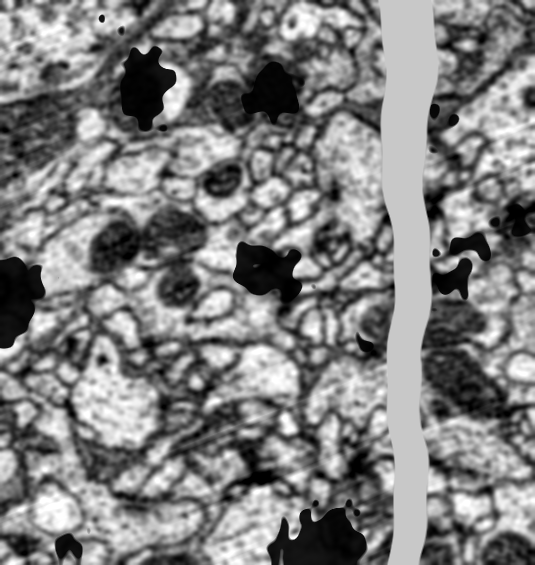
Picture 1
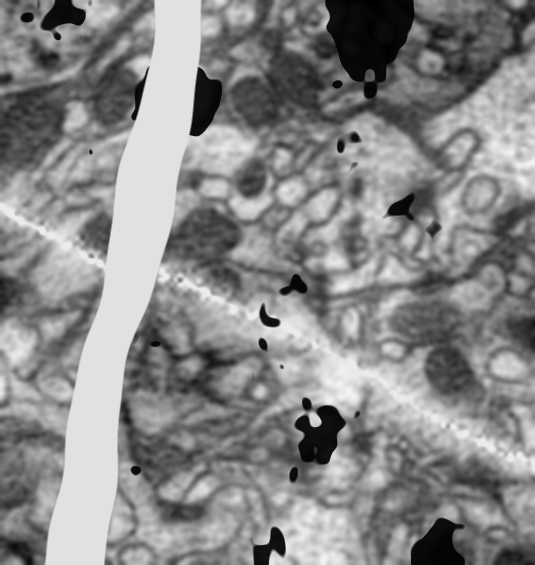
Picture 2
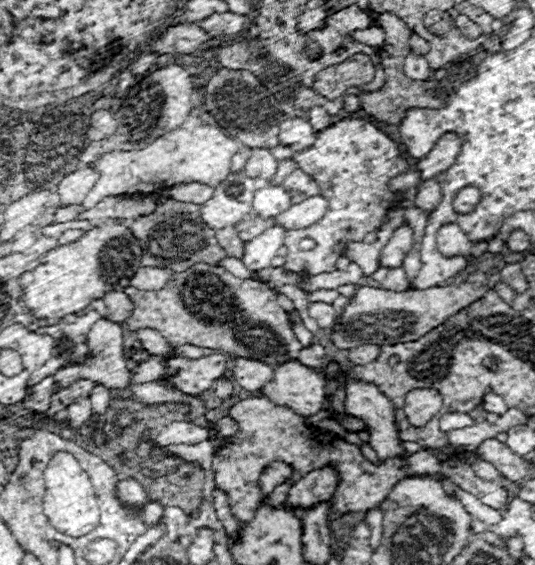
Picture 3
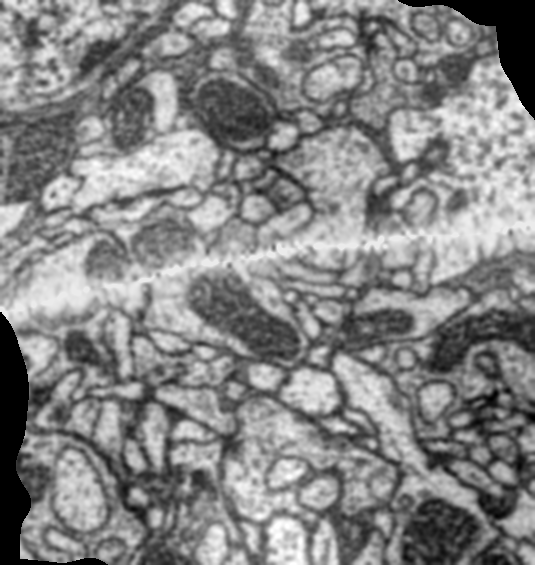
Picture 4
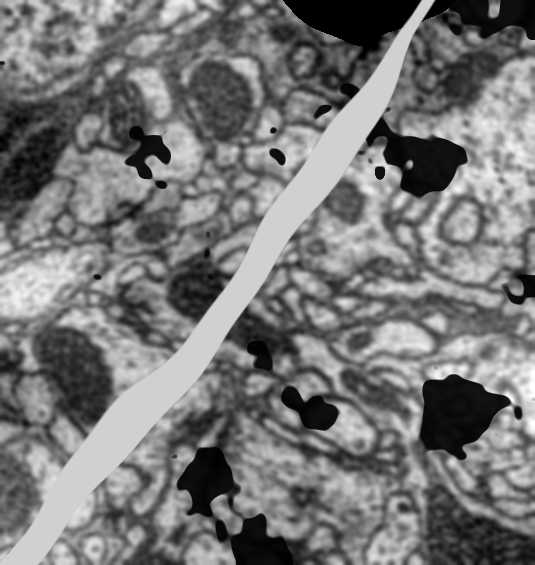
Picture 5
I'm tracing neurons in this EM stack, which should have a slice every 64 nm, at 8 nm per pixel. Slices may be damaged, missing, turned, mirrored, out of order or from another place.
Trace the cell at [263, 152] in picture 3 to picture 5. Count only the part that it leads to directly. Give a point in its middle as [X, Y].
[225, 154]

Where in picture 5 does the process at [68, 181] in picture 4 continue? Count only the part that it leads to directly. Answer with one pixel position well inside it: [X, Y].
[38, 221]

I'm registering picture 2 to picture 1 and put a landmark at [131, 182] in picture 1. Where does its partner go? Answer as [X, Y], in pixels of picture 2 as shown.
[109, 173]

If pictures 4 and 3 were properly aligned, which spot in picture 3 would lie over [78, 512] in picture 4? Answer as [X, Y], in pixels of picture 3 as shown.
[67, 514]

